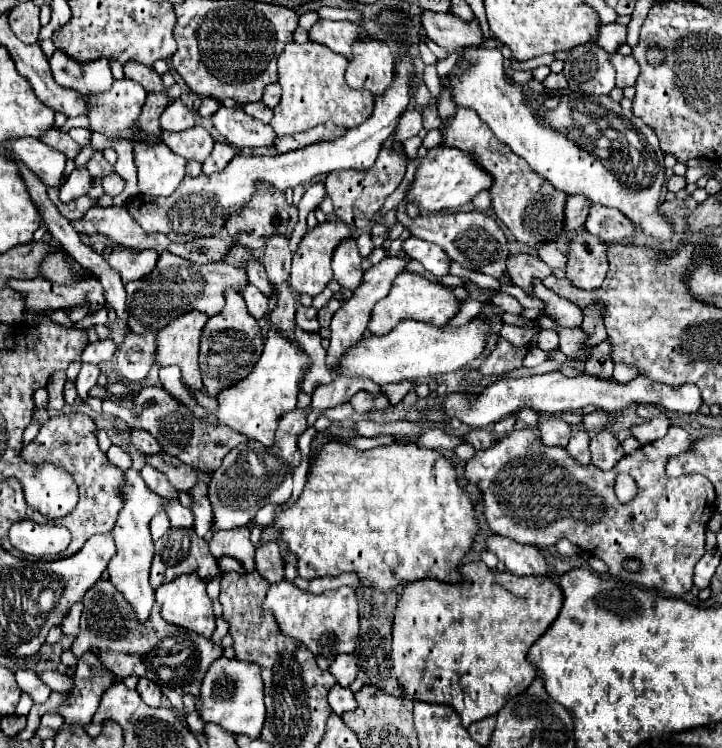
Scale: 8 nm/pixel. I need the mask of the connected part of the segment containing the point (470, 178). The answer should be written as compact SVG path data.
M439 146L431 148L419 168L417 168L417 178L413 188L407 192L409 202L417 202L421 210L427 212L439 212L439 210L457 210L471 202L479 192L489 190L493 184L493 178L487 170L483 170L471 152L459 150L459 148L449 148L449 146Z

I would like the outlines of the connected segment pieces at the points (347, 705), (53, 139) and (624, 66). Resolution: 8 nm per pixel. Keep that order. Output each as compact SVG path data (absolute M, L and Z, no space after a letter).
M335 684L329 692L329 704L337 714L343 714L347 710L355 710L357 702L353 698L353 692L349 688L343 688L339 684Z
M57 128L47 130L47 132L41 134L39 138L41 138L47 146L63 152L67 158L75 158L77 152L79 152L79 144L77 144L67 132L61 132L61 130L57 130Z
M619 52L611 54L611 64L613 68L617 70L617 86L619 88L627 88L627 86L633 86L635 80L637 80L637 74L639 74L639 64L633 56L623 56Z

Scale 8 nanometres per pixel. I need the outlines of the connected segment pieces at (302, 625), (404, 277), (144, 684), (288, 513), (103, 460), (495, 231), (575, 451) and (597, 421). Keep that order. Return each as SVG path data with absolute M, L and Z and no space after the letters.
M281 580L279 584L269 586L265 608L275 616L285 636L291 636L303 642L315 654L321 670L327 670L329 664L335 660L335 656L343 652L349 654L357 646L359 610L357 610L355 590L349 586L343 586L331 592L323 592L323 594L311 594L311 592L297 588L293 582Z
M403 270L403 274L399 274L395 278L395 282L391 286L391 292L375 304L367 330L371 334L385 334L399 320L405 320L405 318L419 320L419 322L425 322L425 324L431 324L431 326L445 326L457 314L457 302L459 300L455 298L451 288L447 288L443 284L429 282L429 280L425 280L417 274L411 274L411 272Z
M139 678L139 682L137 682L137 692L141 694L143 702L147 702L147 704L153 706L153 708L157 708L157 706L161 704L161 690L159 690L159 686L155 686L151 680Z
M397 440L391 446L379 446L379 448L371 448L371 450L357 450L355 446L349 446L349 444L327 442L327 444L319 446L315 456L311 458L307 484L305 484L301 496L297 498L297 502L293 502L293 506L289 506L289 508L279 510L275 514L273 522L263 526L261 540L263 542L273 542L273 540L285 542L287 550L297 558L297 568L299 568L301 578L309 580L309 578L317 578L317 576L339 576L343 572L355 572L363 584L373 586L381 592L391 592L401 582L413 582L413 580L423 580L423 578L435 578L441 582L459 582L459 574L455 572L455 568L461 562L461 558L471 550L475 530L477 530L477 518L473 514L473 504L467 498L467 494L459 488L453 466L435 450L419 448L419 446L415 446L411 442L403 442L403 440Z
M61 414L51 416L43 428L39 430L37 438L29 442L21 450L21 460L33 466L39 464L55 464L65 468L79 486L79 502L75 510L63 518L57 518L57 524L65 524L69 532L73 534L73 544L63 552L63 556L75 554L91 536L109 532L115 526L117 514L121 510L121 498L119 498L119 482L123 480L123 470L111 466L107 462L107 456L97 446L97 426L87 414Z
M403 200L397 208L397 220L415 238L441 246L447 252L447 256L451 260L459 262L463 268L477 270L477 272L489 274L493 278L499 278L501 274L505 274L505 260L509 254L507 238L491 216L487 216L483 212L449 212L449 214L431 214L431 216L411 218L405 214L405 206L407 206L407 202Z
M575 430L575 432L571 434L567 452L569 452L581 466L591 464L591 454L589 454L589 434L587 434L585 430Z
M595 410L595 412L591 412L591 414L583 414L583 428L587 430L587 432L591 432L591 430L597 430L599 426L605 426L605 424L609 424L611 420L603 414L603 412L599 412L599 410Z

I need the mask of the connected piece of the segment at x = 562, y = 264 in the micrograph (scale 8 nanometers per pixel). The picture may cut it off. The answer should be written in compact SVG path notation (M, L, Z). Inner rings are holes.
M548 241L537 245L539 257L553 269L565 270L567 264L567 256L559 250L554 242Z

